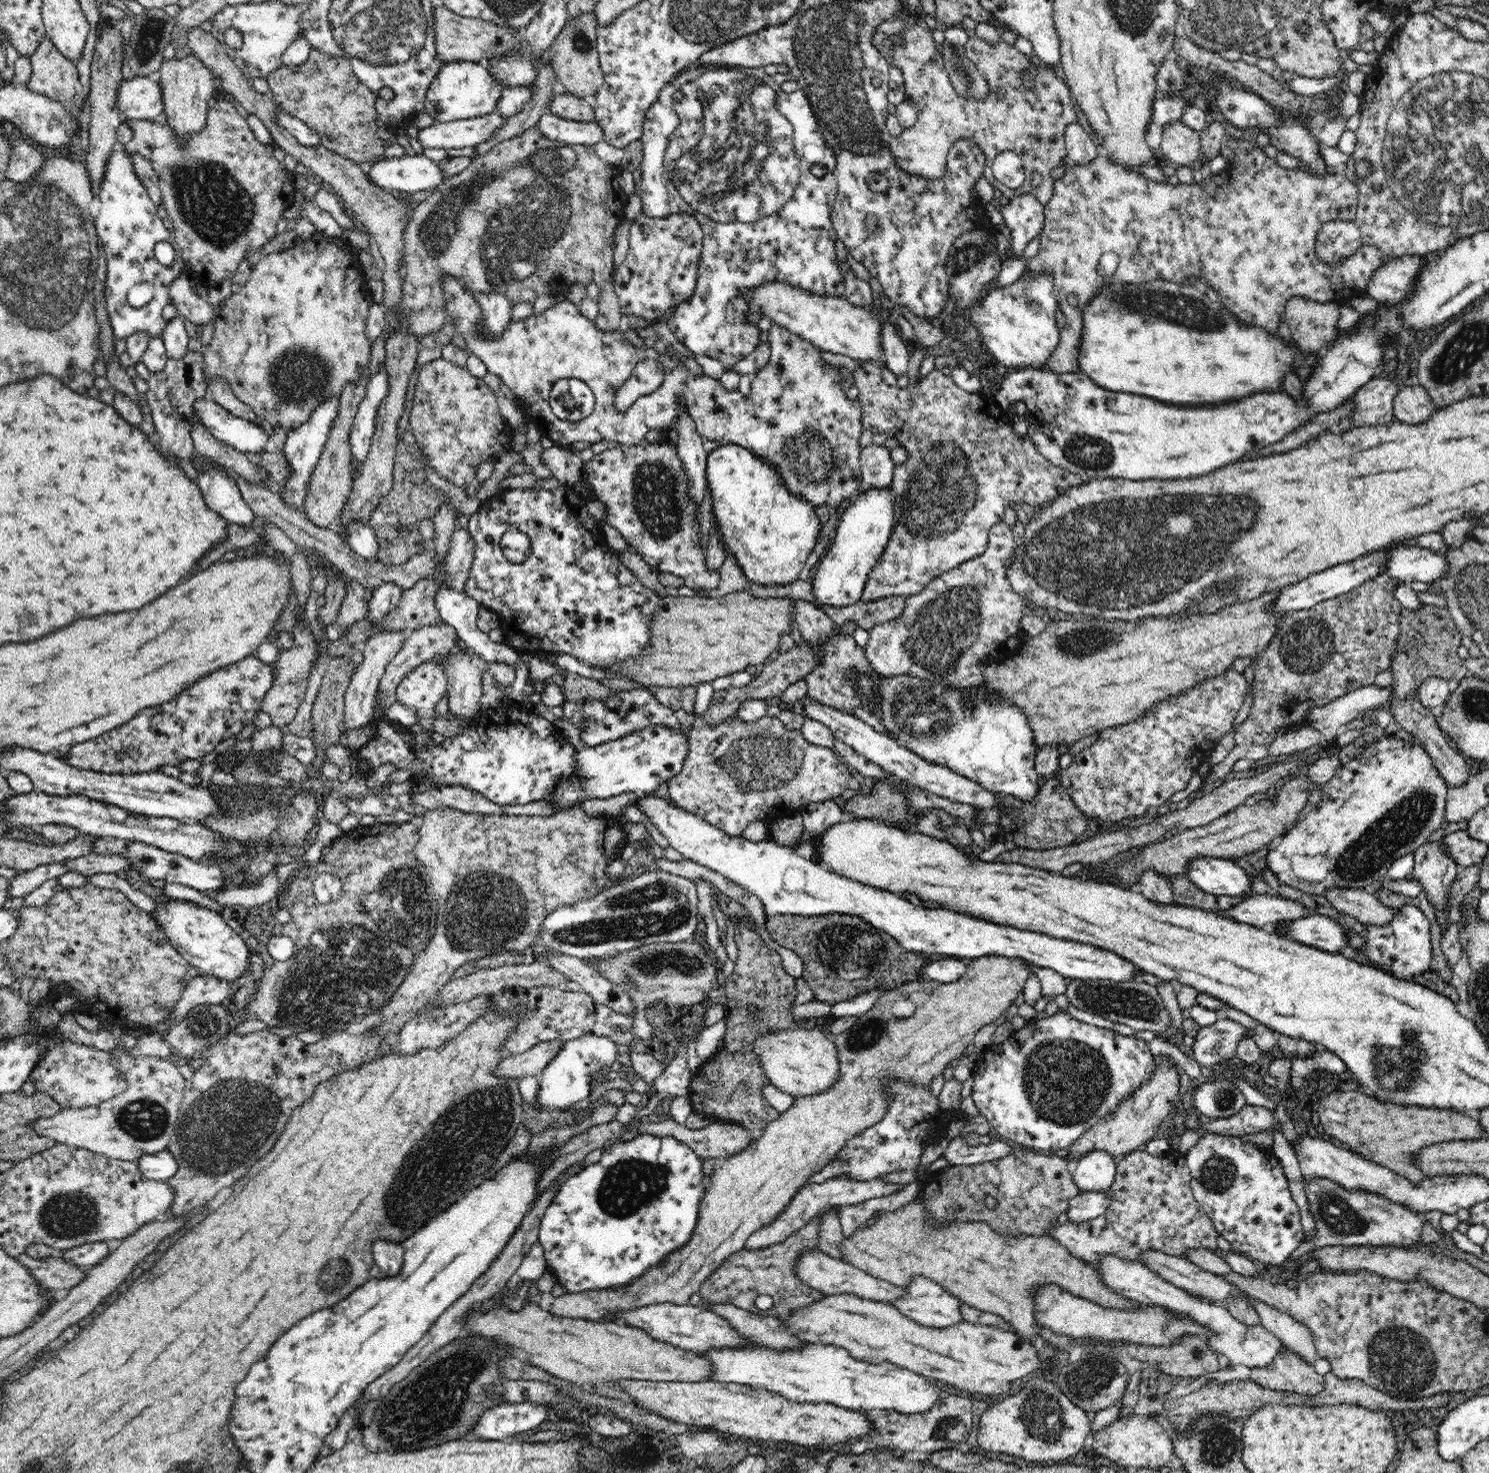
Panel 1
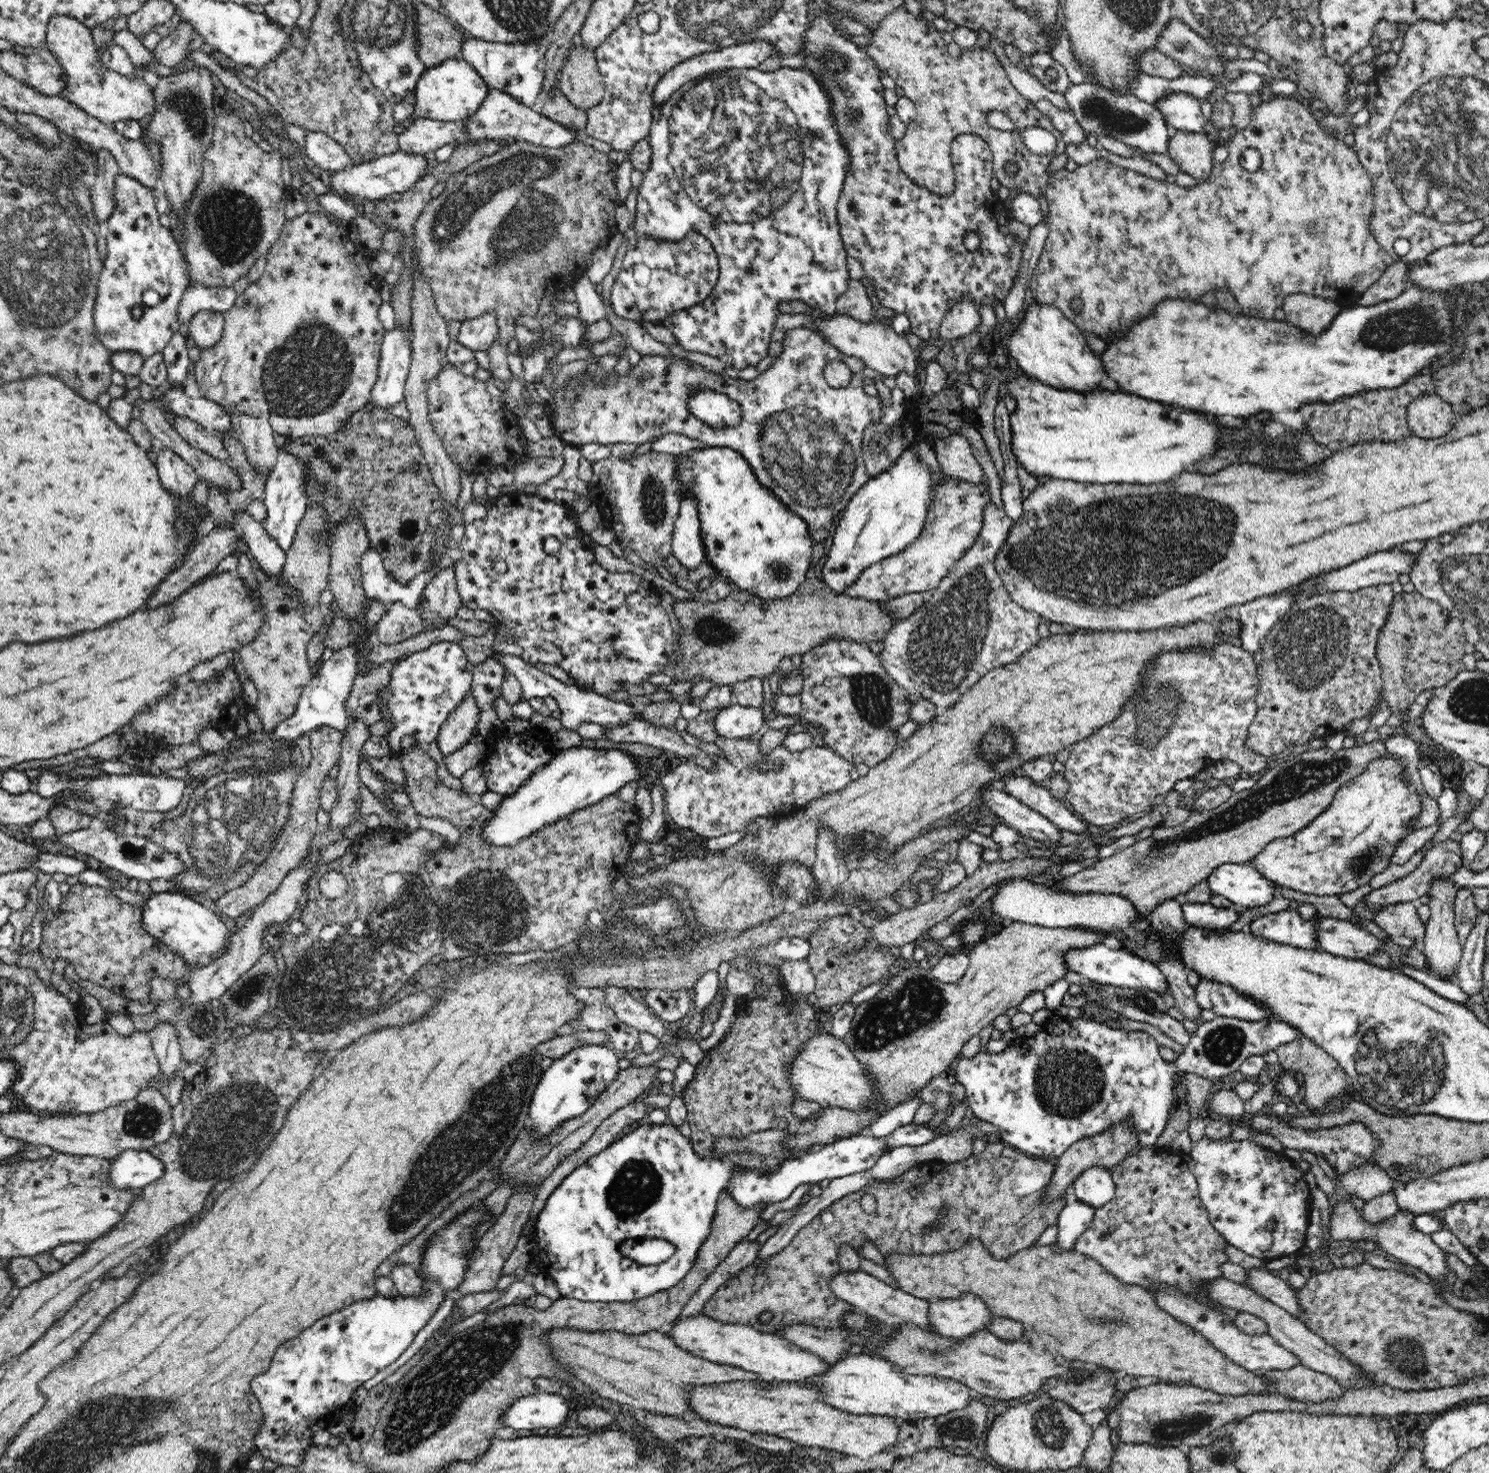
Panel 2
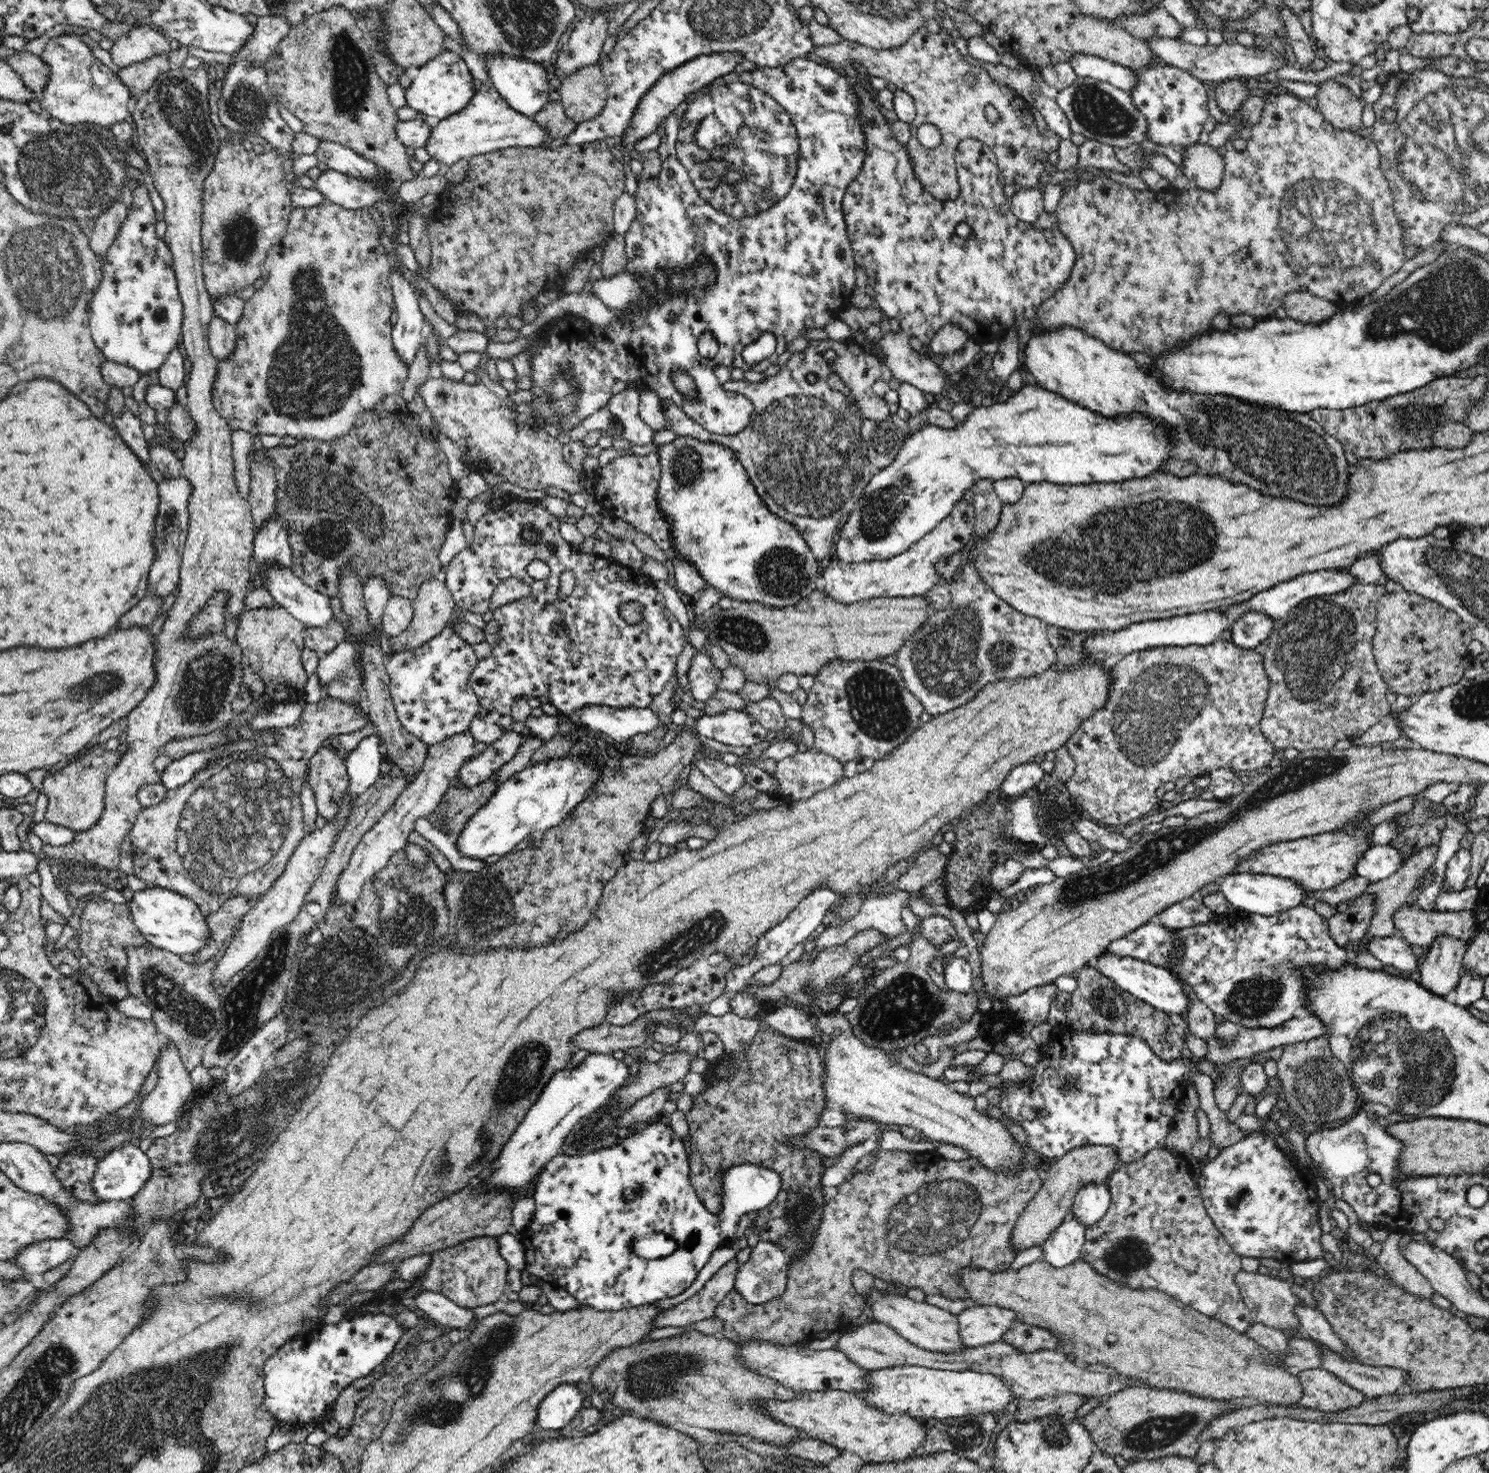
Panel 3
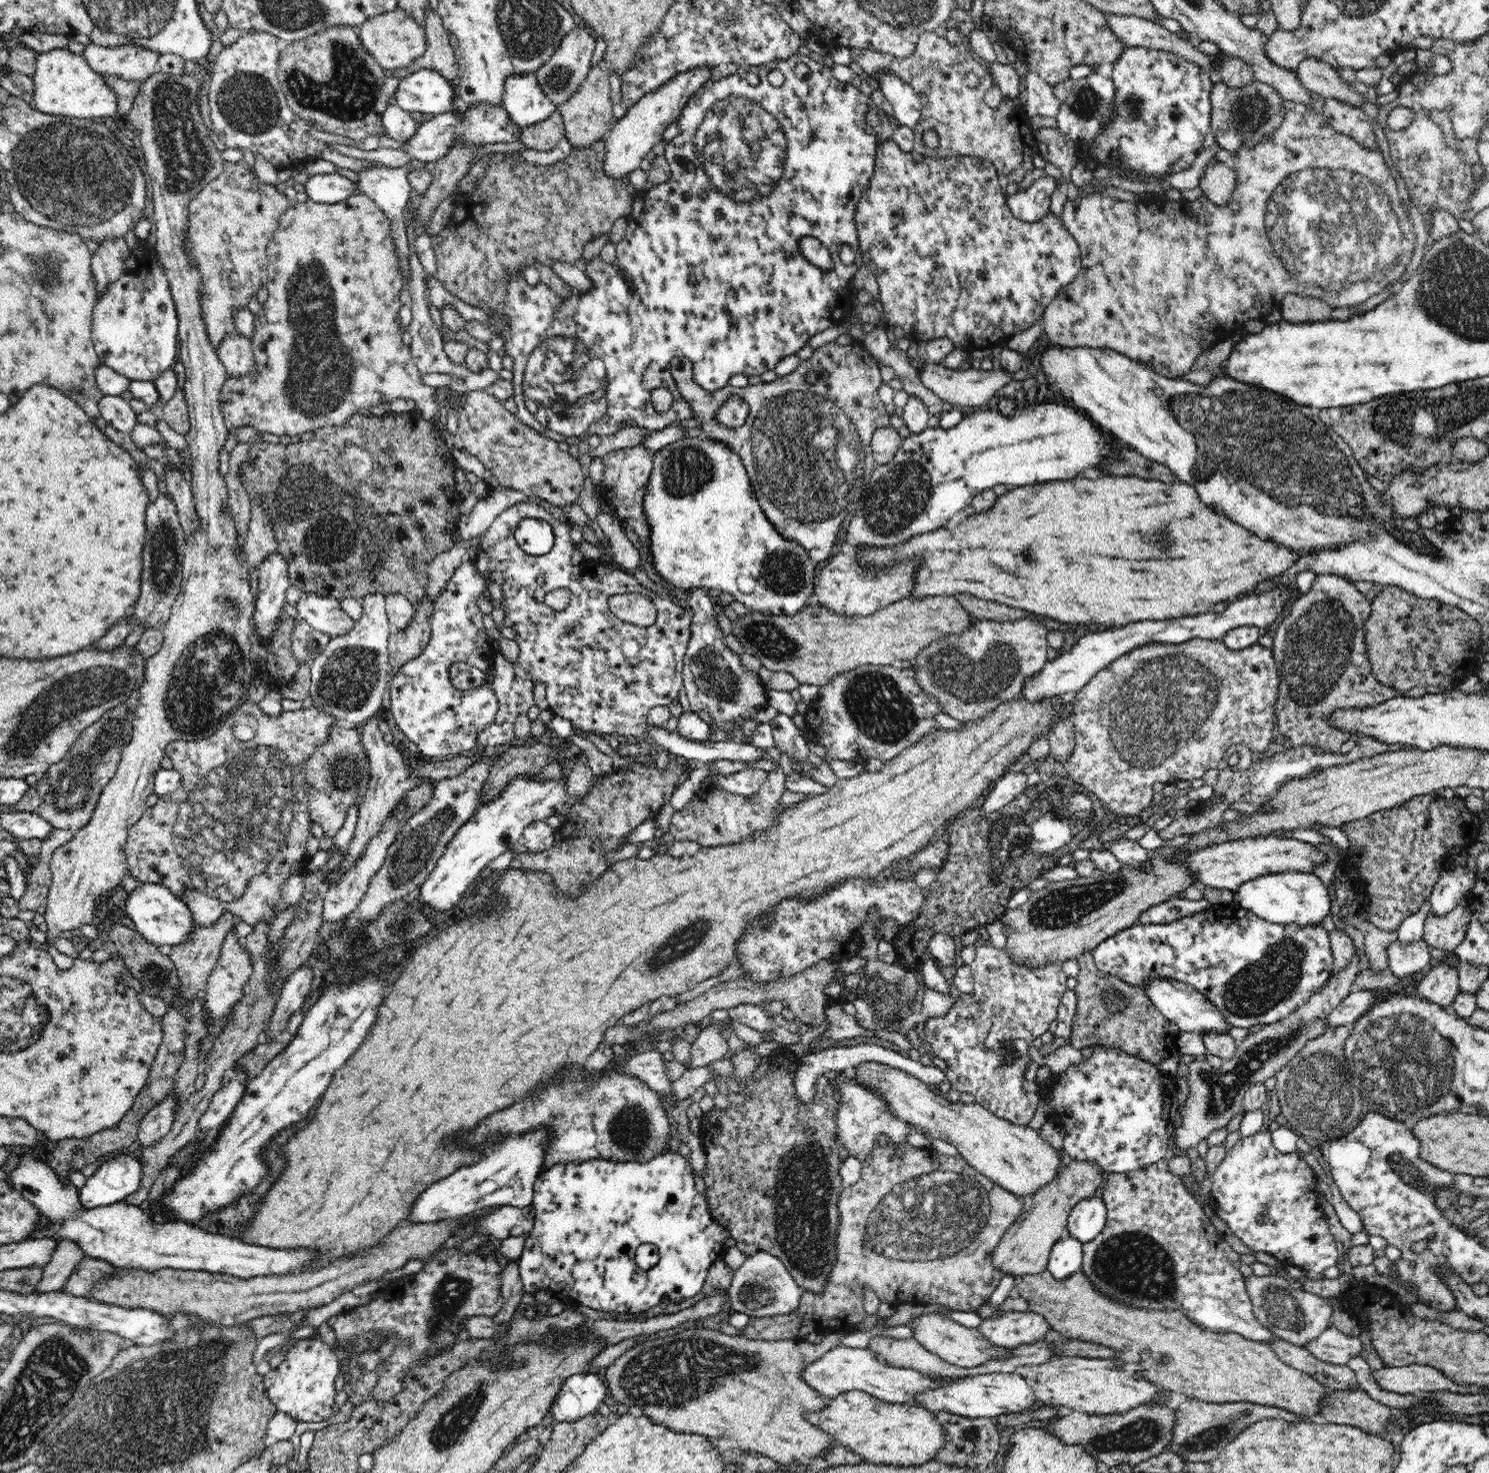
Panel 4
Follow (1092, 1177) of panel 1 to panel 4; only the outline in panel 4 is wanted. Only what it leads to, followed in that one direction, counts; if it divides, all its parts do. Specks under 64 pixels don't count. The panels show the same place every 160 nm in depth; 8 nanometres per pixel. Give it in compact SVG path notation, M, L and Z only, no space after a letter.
M1090 1197L1081 1200L1072 1208L1067 1218L1067 1228L1070 1237L1086 1244L1094 1240L1106 1226L1106 1207L1102 1199Z

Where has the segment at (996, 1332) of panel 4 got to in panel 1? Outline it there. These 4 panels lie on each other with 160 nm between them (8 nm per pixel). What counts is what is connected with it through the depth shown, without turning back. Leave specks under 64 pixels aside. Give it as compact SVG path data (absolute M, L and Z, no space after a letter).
M915 1276L910 1288L906 1289L906 1296L894 1307L917 1324L941 1329L966 1322L962 1317L964 1305L964 1301L933 1280Z

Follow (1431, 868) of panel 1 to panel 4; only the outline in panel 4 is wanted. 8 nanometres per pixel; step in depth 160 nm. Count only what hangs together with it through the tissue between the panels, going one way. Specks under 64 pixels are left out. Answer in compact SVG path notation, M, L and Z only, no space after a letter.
M1441 963L1418 980L1418 984L1414 987L1414 994L1444 1009L1450 1008L1452 1001L1460 993L1458 976L1458 969Z

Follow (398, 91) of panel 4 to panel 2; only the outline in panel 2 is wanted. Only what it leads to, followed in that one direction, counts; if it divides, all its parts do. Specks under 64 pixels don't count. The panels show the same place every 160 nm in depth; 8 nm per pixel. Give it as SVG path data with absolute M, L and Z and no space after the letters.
M458 54L432 68L426 68L420 74L414 88L413 120L422 117L442 122L463 122L470 114L474 114L480 108L488 90L489 86L478 74L478 71Z

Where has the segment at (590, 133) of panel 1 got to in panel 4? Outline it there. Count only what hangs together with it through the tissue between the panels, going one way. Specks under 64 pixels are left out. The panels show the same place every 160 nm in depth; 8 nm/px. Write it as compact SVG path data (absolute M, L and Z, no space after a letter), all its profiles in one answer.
M480 103L472 105L463 114L463 117L456 117L452 113L444 113L433 116L428 121L419 124L417 132L412 138L402 141L399 149L410 155L410 158L426 162L440 160L448 148L452 146L454 138L461 138L465 144L496 144L496 142L516 142L520 138L521 129L515 126L508 117L503 106Z

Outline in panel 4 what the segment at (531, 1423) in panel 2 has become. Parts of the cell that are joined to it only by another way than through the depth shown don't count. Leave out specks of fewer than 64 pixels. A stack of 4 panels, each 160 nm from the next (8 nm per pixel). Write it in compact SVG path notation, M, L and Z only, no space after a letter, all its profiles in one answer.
M598 1371L569 1376L551 1406L552 1416L559 1422L575 1422L597 1410L608 1392L609 1386Z

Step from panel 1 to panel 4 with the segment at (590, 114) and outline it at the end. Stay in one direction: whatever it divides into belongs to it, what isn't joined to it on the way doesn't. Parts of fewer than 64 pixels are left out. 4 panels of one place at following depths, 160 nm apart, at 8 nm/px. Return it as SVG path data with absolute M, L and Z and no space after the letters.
M557 110L544 122L534 124L528 128L522 128L518 142L526 149L540 152L548 152L564 137L564 122L562 115Z

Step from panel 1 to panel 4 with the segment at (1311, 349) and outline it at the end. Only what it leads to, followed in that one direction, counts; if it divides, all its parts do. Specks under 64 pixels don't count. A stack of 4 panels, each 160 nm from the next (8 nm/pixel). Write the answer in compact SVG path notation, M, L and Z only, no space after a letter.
M1288 293L1281 302L1281 318L1289 324L1312 324L1330 321L1332 306L1327 301L1306 294Z

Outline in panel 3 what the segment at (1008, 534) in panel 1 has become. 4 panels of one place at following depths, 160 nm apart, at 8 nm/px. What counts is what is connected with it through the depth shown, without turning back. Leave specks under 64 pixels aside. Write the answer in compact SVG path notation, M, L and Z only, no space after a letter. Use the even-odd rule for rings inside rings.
M979 480L974 483L971 491L975 518L974 533L977 536L986 536L998 524L1003 502L994 490L992 480ZM970 563L963 566L963 575L948 582L952 595L952 608L938 611L919 628L896 652L896 668L904 677L908 690L924 705L925 712L937 716L970 703L987 684L998 681L1041 675L1057 661L1056 651L1048 641L1047 626L1039 618L1024 615L1001 600L986 587Z

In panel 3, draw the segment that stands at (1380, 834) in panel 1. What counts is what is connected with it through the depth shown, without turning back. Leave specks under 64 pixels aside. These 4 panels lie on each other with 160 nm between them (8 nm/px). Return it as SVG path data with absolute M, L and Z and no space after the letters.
M1371 828L1344 834L1341 829L1297 840L1277 841L1252 852L1250 856L1238 858L1237 868L1234 868L1230 876L1236 876L1236 874L1271 875L1292 879L1306 890L1329 889L1356 874L1356 860L1371 847L1371 842L1367 840L1369 830Z

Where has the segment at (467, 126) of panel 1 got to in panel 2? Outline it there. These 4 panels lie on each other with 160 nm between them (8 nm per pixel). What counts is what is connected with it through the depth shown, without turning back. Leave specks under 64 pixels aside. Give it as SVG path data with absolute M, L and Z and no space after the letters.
M418 117L401 134L398 134L399 150L414 155L424 155L446 146L466 140L465 124L461 121L442 122Z

